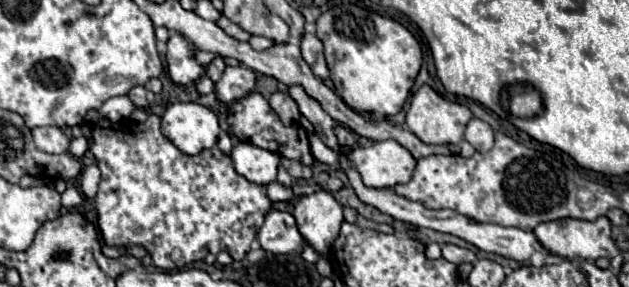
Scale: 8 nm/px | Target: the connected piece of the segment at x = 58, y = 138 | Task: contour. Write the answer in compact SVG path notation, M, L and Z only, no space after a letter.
M34 127L34 145L46 153L64 153L68 149L70 137L60 127Z

